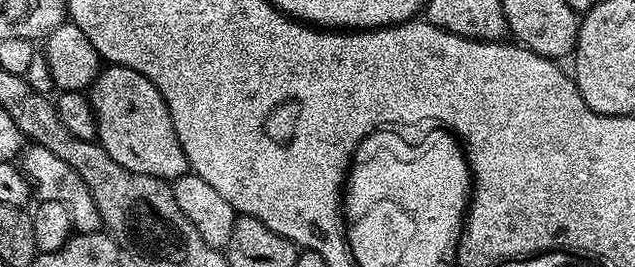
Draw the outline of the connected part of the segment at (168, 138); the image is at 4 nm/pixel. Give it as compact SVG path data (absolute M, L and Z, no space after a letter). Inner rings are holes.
M103 66L93 87L89 88L88 98L98 122L97 142L116 165L124 165L124 169L132 173L144 173L167 181L176 180L190 171L168 105L148 77L136 73L136 69Z

